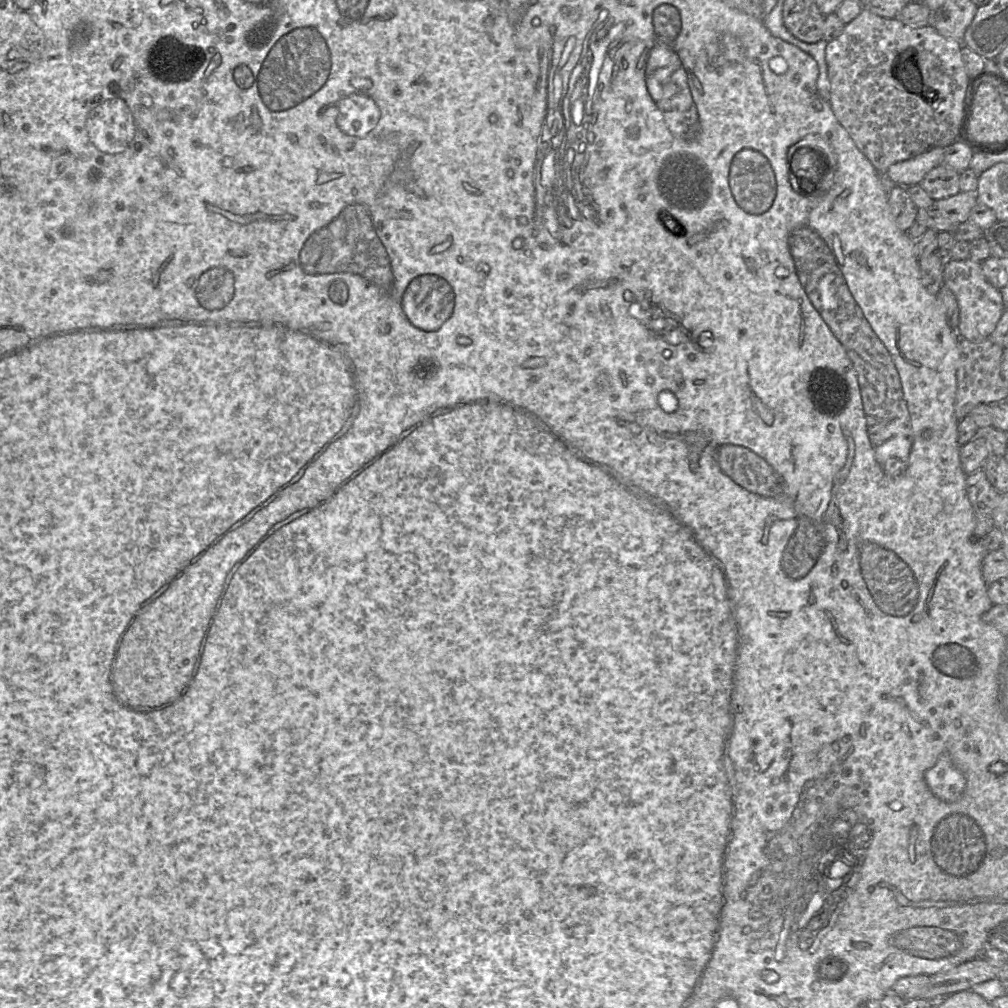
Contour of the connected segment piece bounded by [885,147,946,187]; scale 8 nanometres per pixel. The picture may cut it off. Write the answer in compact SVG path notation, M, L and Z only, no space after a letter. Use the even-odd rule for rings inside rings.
M934 147L915 157L890 165L885 173L895 184L904 187L917 185L930 170L943 162L945 151L945 147Z

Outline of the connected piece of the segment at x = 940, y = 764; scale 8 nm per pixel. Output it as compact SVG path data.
M944 755L927 771L926 780L932 792L947 802L957 801L966 787L965 776Z

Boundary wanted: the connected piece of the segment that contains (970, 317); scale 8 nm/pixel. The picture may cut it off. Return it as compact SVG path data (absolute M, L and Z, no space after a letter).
M970 258L965 260L945 260L943 268L943 285L955 296L959 307L957 333L960 339L981 342L987 339L996 328L1005 306L1001 293L984 277L981 262Z

